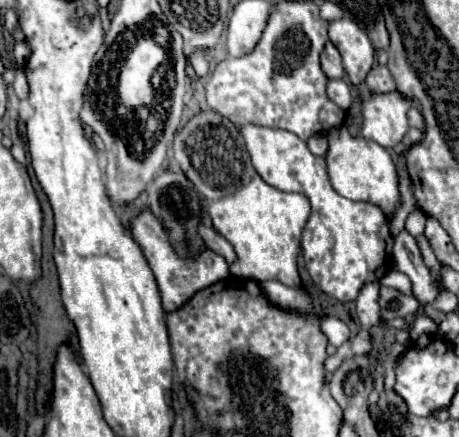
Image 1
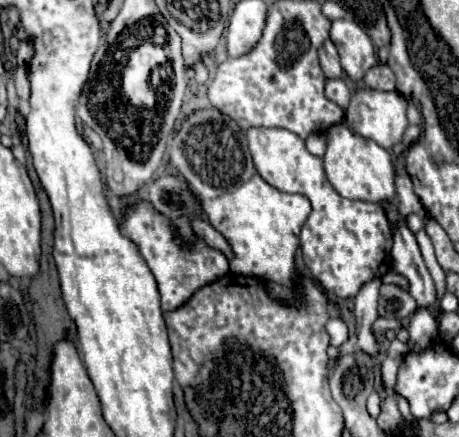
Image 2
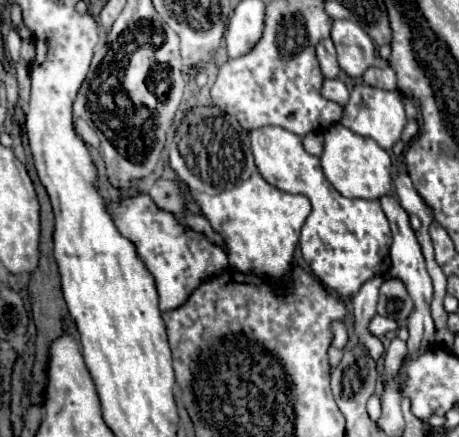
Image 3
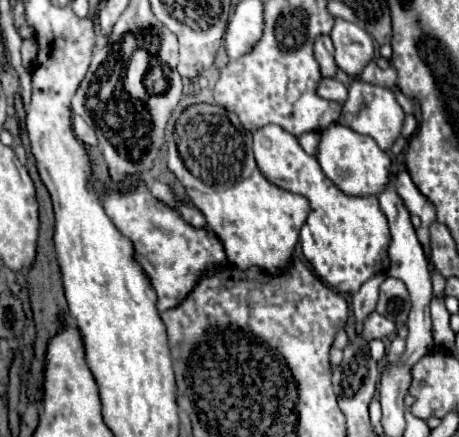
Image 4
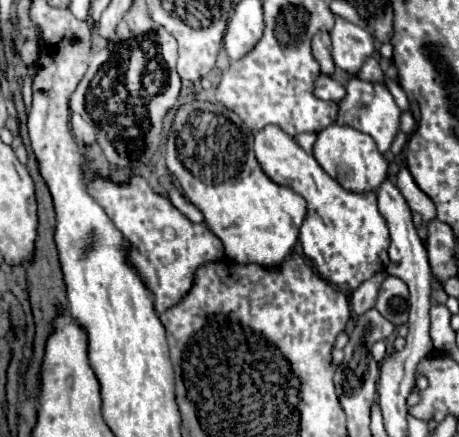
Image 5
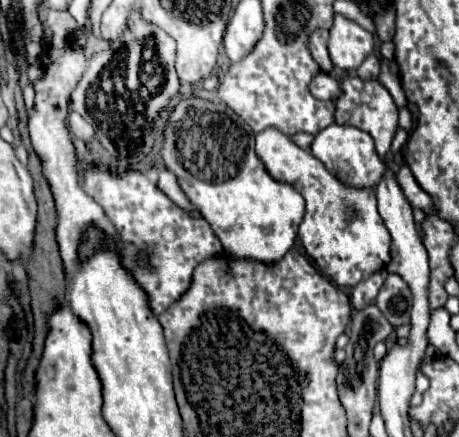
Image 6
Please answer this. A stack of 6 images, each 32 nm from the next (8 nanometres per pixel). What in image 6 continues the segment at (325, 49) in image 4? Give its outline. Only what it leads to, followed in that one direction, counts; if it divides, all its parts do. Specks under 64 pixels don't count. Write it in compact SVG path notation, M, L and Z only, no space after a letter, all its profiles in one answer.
M317 29L310 34L310 40L308 40L310 54L320 64L320 68L324 72L330 72L332 70L332 62L330 62L330 56L328 56L328 38L328 30Z

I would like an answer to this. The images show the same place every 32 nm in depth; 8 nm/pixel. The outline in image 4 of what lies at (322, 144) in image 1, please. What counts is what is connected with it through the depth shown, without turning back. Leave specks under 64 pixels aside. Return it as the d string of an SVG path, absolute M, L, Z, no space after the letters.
M308 132L308 134L302 134L299 136L299 143L302 148L309 154L316 154L316 140L320 140L320 133Z

